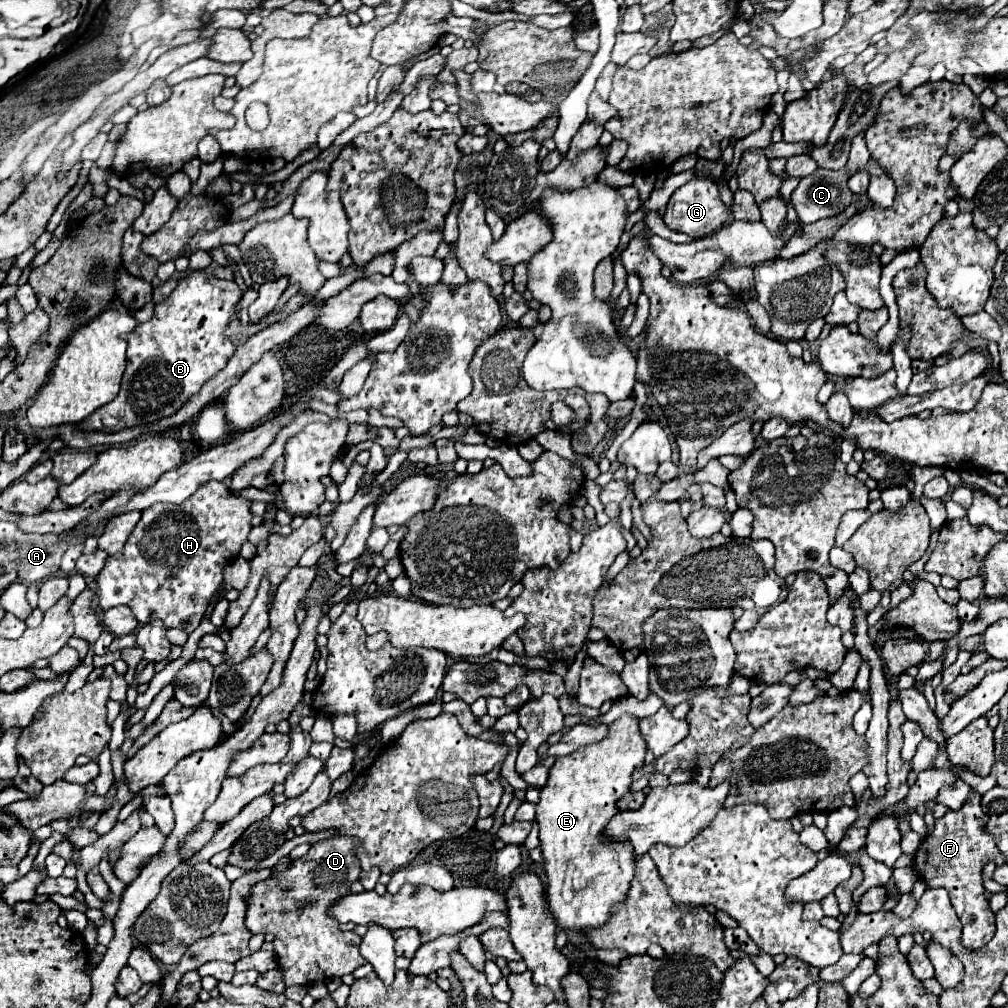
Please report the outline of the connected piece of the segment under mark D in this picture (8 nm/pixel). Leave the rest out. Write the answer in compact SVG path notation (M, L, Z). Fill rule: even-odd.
M338 835L312 845L304 857L290 861L284 871L256 883L246 897L246 927L250 933L274 935L278 967L284 973L286 985L328 981L332 977L354 973L366 963L358 953L360 937L354 931L342 931L336 919L328 915L330 907L340 897L348 895L350 885L360 877L362 869L356 849L358 839L350 835ZM298 901L306 901L306 905L300 909Z

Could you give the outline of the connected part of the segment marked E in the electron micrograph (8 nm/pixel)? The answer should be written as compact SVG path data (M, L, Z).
M630 715L620 717L620 731L610 731L602 741L584 745L582 749L558 757L550 767L548 783L542 787L540 801L536 805L536 823L540 827L540 851L544 857L544 873L548 879L546 887L546 911L556 919L560 927L566 931L598 929L602 927L610 915L612 907L624 903L630 883L636 873L636 855L628 841L614 839L606 835L606 825L612 821L620 809L616 807L616 799L622 793L630 791L632 771L638 765L644 765L646 743L638 731L638 719Z

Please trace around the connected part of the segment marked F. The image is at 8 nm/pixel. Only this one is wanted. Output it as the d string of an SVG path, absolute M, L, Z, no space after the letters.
M966 805L960 811L950 811L934 823L934 831L922 841L914 855L914 869L926 883L926 889L944 887L950 893L952 907L962 921L962 947L982 949L994 935L994 913L984 897L982 867L992 861L1004 865L1004 855L1000 853L994 837L986 831L988 817L982 809L970 811Z

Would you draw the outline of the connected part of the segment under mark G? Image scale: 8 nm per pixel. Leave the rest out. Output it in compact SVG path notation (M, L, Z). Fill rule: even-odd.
M696 177L692 181L688 181L686 185L678 187L672 193L672 197L668 201L668 207L666 207L666 213L664 213L664 223L672 231L686 233L694 239L704 237L704 235L720 229L724 225L724 221L726 221L726 207L718 197L716 181L710 179L710 177Z

